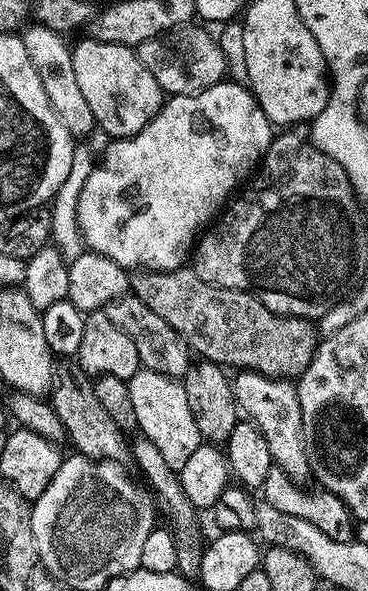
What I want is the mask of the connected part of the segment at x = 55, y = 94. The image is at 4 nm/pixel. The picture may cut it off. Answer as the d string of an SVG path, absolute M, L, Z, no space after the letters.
M40 25L32 26L24 28L26 31L23 31L23 38L27 57L31 57L31 65L35 65L39 81L43 81L43 93L47 93L47 101L51 101L59 121L63 121L70 135L80 137L91 134L95 131L97 122L91 113L91 108L87 106L86 99L83 98L82 91L79 90L79 81L75 78L73 53L70 44L65 44L66 36Z

